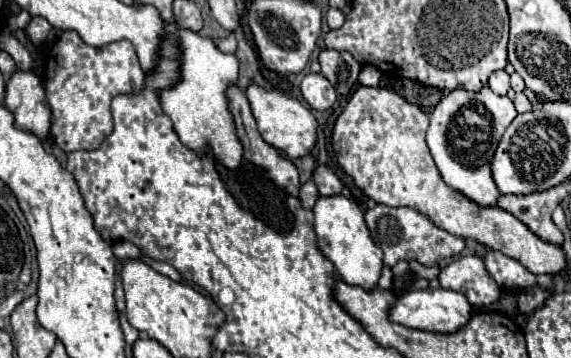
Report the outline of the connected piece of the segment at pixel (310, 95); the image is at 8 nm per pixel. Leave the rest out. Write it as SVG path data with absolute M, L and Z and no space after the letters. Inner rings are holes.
M322 73L306 75L300 89L302 89L304 101L312 109L324 111L324 109L330 109L336 101L336 89L330 85L330 81Z

